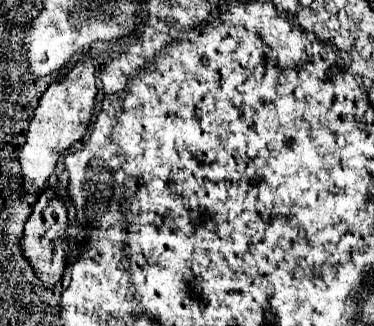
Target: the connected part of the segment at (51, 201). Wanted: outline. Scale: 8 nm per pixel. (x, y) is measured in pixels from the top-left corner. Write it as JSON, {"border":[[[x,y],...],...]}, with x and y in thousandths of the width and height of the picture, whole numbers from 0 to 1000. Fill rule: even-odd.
{"border":[[[126,577],[94,620],[88,656],[67,687],[67,724],[56,736],[56,767],[72,804],[83,810],[94,847],[115,865],[115,883],[142,883],[163,853],[168,828],[179,816],[179,736],[174,736],[174,706],[179,706],[179,638],[163,607],[147,601],[142,577]]]}

